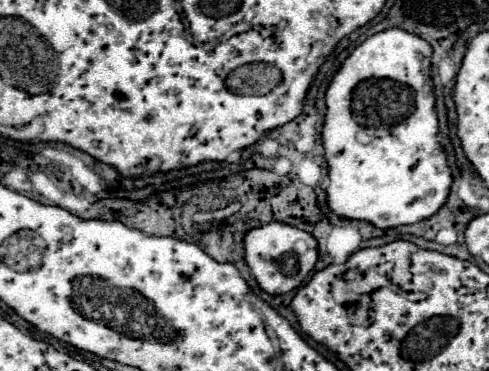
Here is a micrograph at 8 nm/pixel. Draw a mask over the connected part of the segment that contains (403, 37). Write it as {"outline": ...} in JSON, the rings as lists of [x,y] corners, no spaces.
{"outline":[[[388,28],[370,36],[342,64],[326,90],[326,120],[322,142],[328,160],[328,206],[342,218],[366,220],[376,228],[414,224],[434,216],[448,200],[452,172],[438,142],[436,96],[430,76],[432,46],[416,34]]]}

